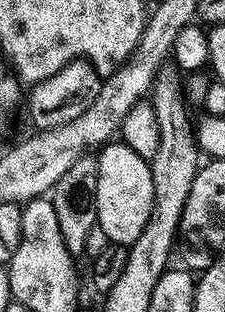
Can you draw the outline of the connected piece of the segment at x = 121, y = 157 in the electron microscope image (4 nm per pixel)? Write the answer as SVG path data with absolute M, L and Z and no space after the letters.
M109 142L96 153L97 185L95 206L97 227L107 234L110 245L131 246L143 234L143 226L151 218L155 186L149 169L150 161L144 160L124 142Z

